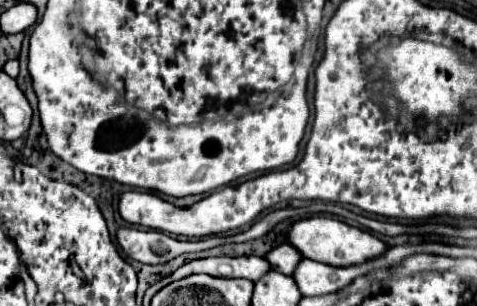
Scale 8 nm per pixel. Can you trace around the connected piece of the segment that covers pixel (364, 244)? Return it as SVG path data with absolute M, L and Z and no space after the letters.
M307 218L299 220L289 228L289 244L293 244L305 258L311 258L315 262L333 264L333 266L353 266L367 262L369 258L375 258L375 254L381 254L387 244L383 244L379 238L375 238L371 232L349 226L345 222L333 220L333 218Z

